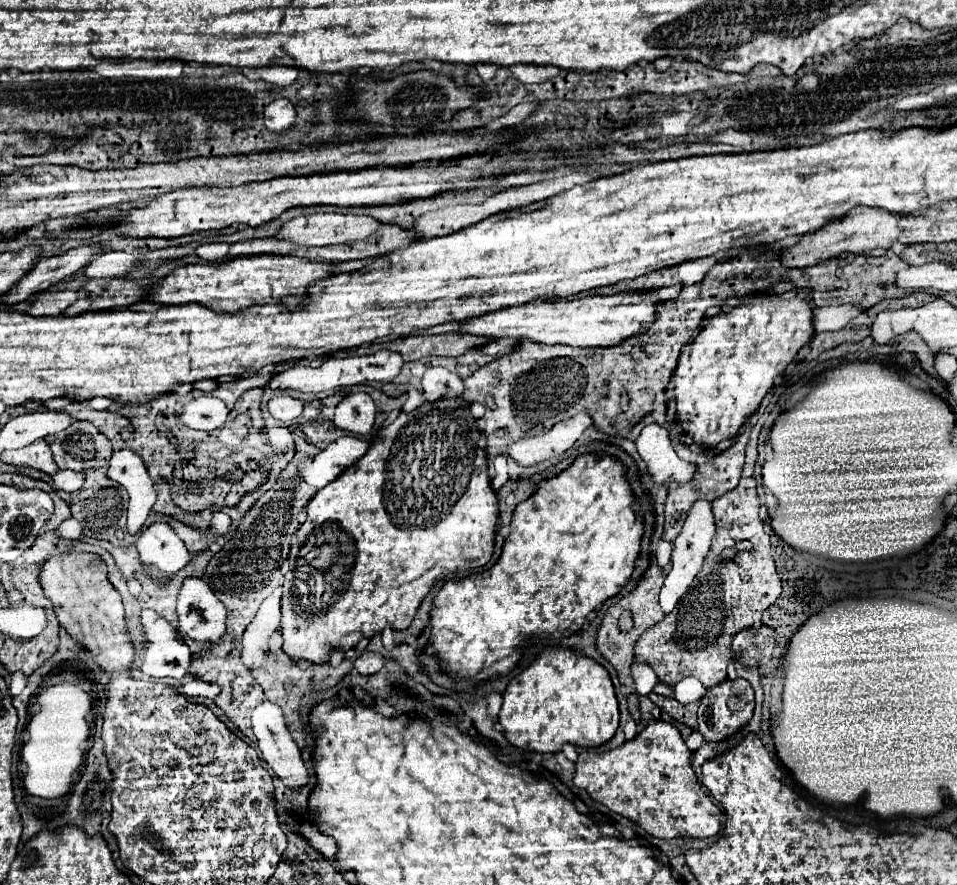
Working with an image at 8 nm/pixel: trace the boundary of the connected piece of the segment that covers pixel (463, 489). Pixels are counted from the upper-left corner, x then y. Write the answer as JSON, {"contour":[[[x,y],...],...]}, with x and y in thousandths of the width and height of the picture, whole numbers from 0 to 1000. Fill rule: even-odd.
{"contour":[[[482,449],[478,451],[461,451],[455,455],[444,455],[432,467],[417,467],[417,471],[400,482],[402,494],[392,498],[386,510],[363,532],[358,532],[348,546],[331,555],[331,559],[323,566],[321,577],[323,586],[319,593],[310,600],[310,611],[304,616],[302,623],[302,645],[296,654],[296,672],[294,672],[294,718],[296,718],[296,736],[306,747],[323,747],[327,751],[344,749],[344,740],[352,736],[365,736],[369,733],[377,722],[388,722],[390,718],[398,715],[402,708],[409,708],[413,713],[421,713],[429,706],[434,690],[440,681],[440,677],[448,670],[448,666],[467,650],[481,645],[505,641],[511,636],[515,627],[515,609],[517,609],[517,595],[519,595],[519,559],[513,553],[513,544],[509,537],[509,519],[507,510],[498,505],[498,498],[503,496],[503,487],[496,482],[496,473],[490,473],[490,458],[484,458],[486,453]]]}

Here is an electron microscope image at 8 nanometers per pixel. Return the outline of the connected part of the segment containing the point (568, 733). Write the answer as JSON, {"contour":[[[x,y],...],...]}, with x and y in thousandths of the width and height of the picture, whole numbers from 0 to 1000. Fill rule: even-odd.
{"contour":[[[578,731],[567,736],[544,763],[540,763],[526,783],[526,799],[521,806],[526,831],[536,844],[555,846],[561,851],[584,851],[590,840],[601,844],[626,844],[634,840],[647,821],[647,794],[643,790],[636,760],[611,740],[601,740],[597,733]]]}

